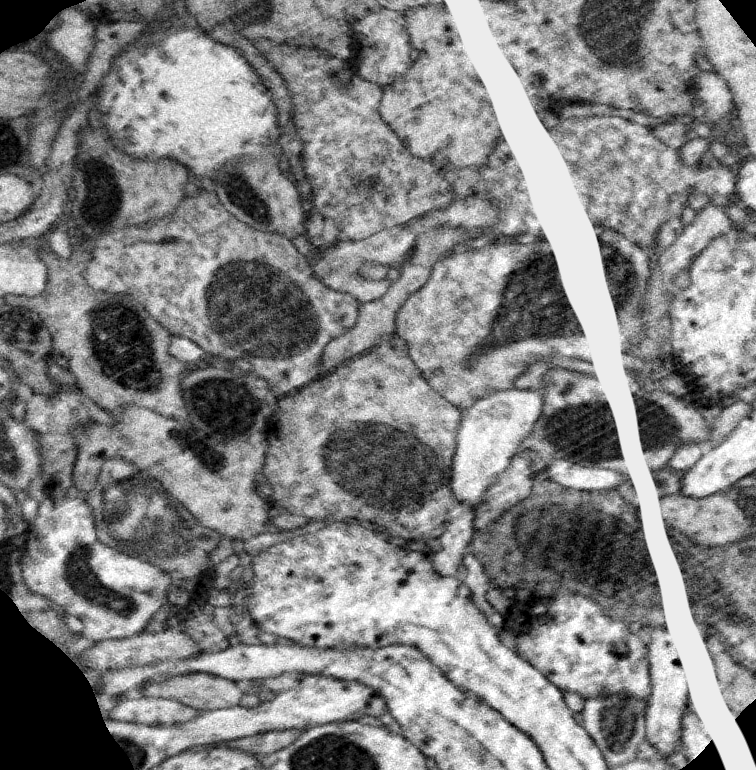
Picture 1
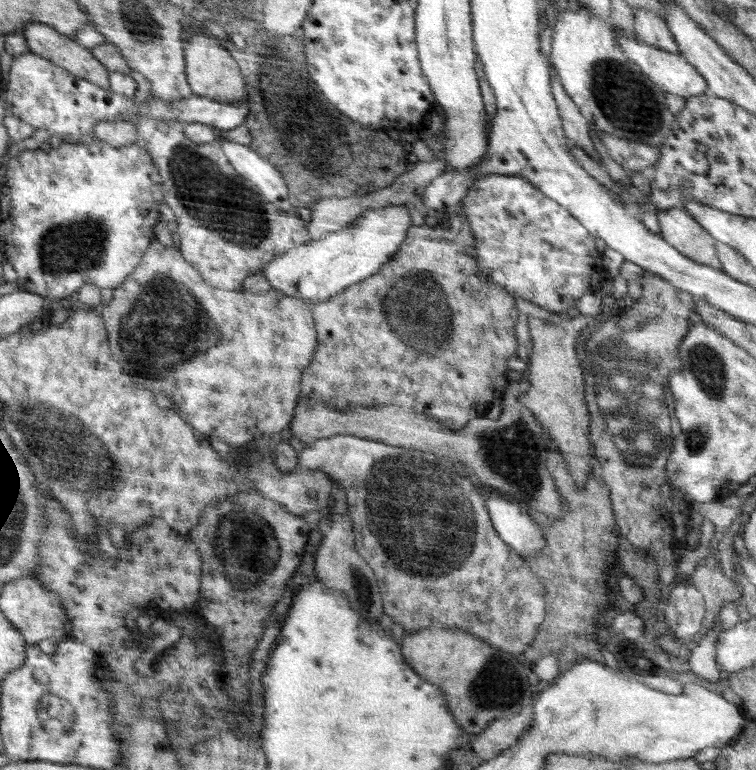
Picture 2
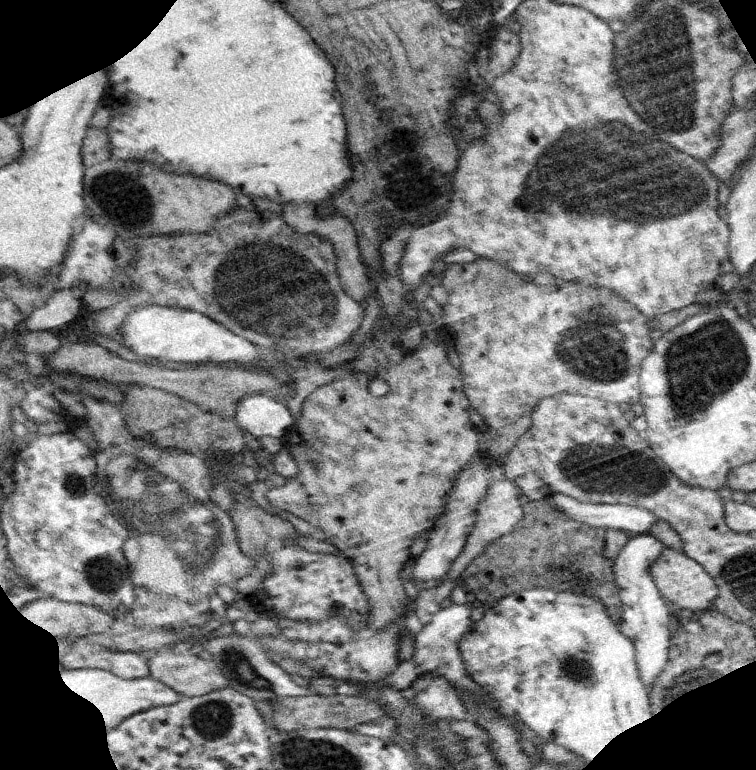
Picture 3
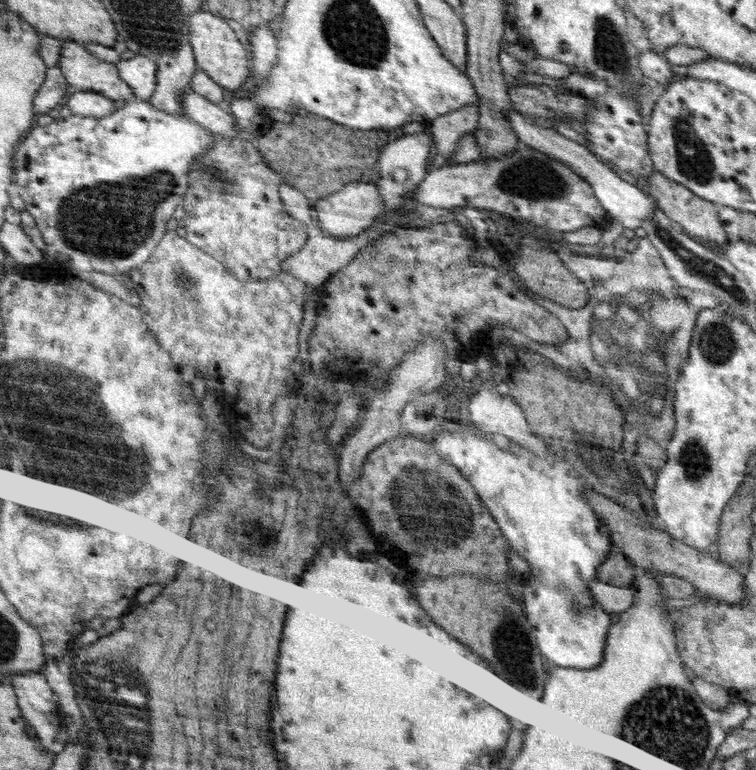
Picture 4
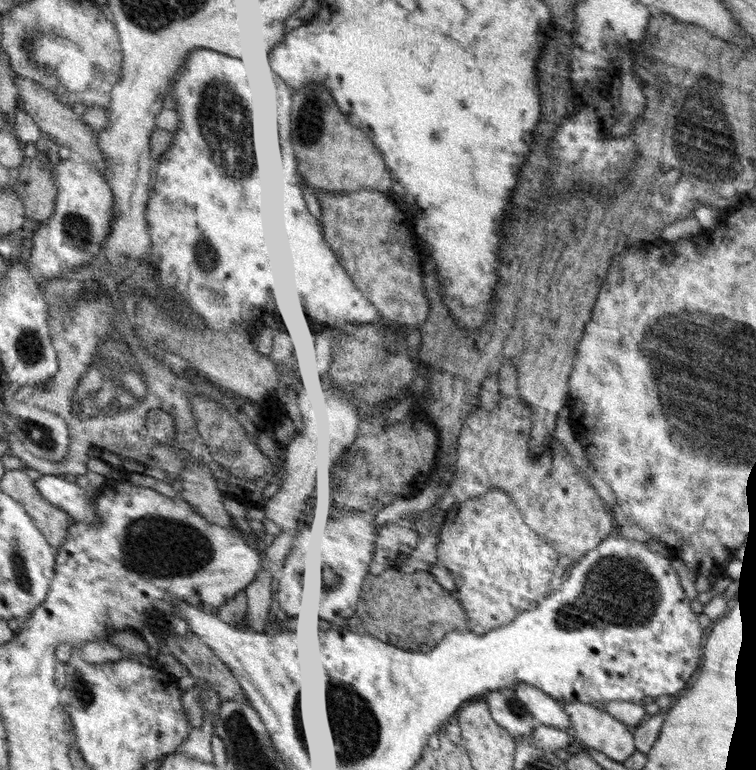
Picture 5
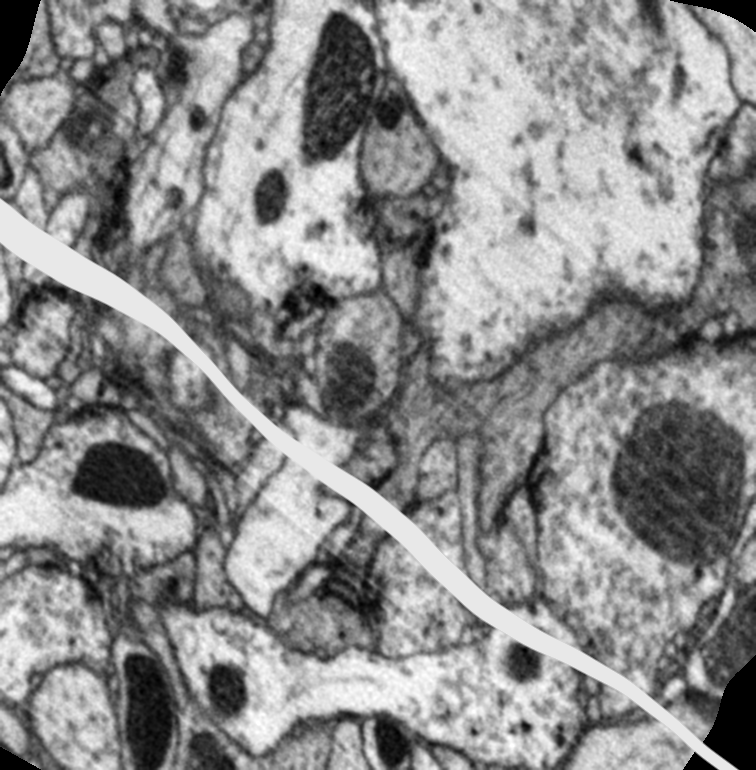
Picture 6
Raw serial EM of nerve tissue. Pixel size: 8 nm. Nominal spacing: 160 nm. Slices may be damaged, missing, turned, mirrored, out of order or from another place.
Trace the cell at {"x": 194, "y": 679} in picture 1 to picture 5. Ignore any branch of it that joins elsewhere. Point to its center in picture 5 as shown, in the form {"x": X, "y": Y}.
{"x": 51, "y": 522}

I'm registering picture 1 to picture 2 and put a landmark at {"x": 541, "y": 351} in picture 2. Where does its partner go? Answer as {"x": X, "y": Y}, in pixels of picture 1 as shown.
{"x": 263, "y": 515}

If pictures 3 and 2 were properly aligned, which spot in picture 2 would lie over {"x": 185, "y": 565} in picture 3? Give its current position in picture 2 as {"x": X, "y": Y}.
{"x": 635, "y": 326}

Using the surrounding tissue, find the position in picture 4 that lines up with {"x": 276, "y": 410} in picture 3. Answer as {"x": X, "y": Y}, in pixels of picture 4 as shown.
{"x": 484, "y": 403}

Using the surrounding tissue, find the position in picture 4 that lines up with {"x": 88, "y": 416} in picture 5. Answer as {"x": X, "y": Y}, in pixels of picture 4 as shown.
{"x": 649, "y": 291}

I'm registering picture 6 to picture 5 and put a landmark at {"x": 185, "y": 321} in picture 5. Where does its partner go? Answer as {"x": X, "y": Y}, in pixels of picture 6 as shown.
{"x": 227, "y": 262}

